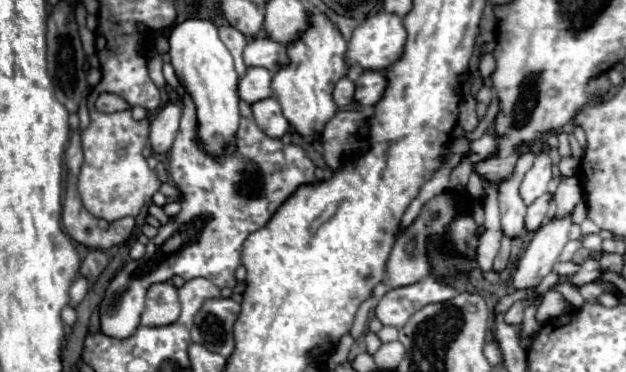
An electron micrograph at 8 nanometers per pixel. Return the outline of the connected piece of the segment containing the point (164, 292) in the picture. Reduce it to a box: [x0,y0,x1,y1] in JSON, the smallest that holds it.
[142,283,180,327]

